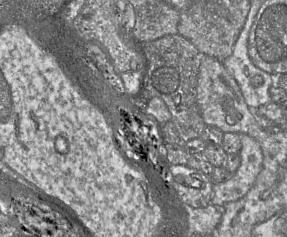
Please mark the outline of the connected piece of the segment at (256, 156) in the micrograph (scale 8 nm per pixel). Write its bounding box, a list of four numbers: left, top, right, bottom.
[210,134,263,207]

